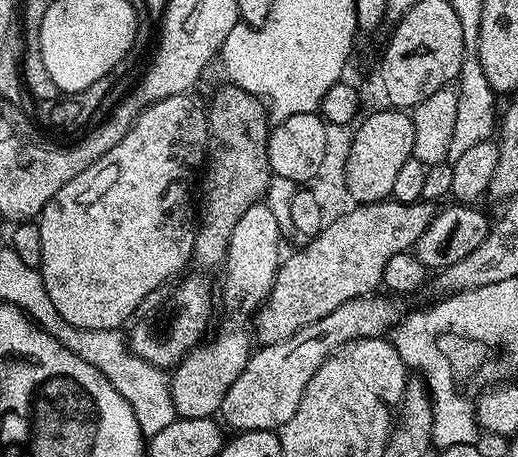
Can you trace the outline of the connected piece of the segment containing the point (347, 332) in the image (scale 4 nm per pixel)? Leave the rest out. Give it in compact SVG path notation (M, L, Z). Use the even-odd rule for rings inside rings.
M378 295L357 296L355 300L344 302L344 306L336 306L336 310L328 314L328 318L320 318L320 322L312 322L312 326L304 326L304 330L300 330L292 338L279 344L259 347L251 355L244 370L240 370L240 378L236 378L232 386L228 386L228 394L224 394L220 409L221 423L227 429L234 428L230 430L235 433L261 428L281 429L282 425L288 422L288 418L296 414L296 406L300 406L304 390L308 390L308 382L312 382L312 374L320 370L323 362L336 349L343 348L351 340L385 337L397 325L400 311L398 312L397 306L393 304L395 301L385 295Z

